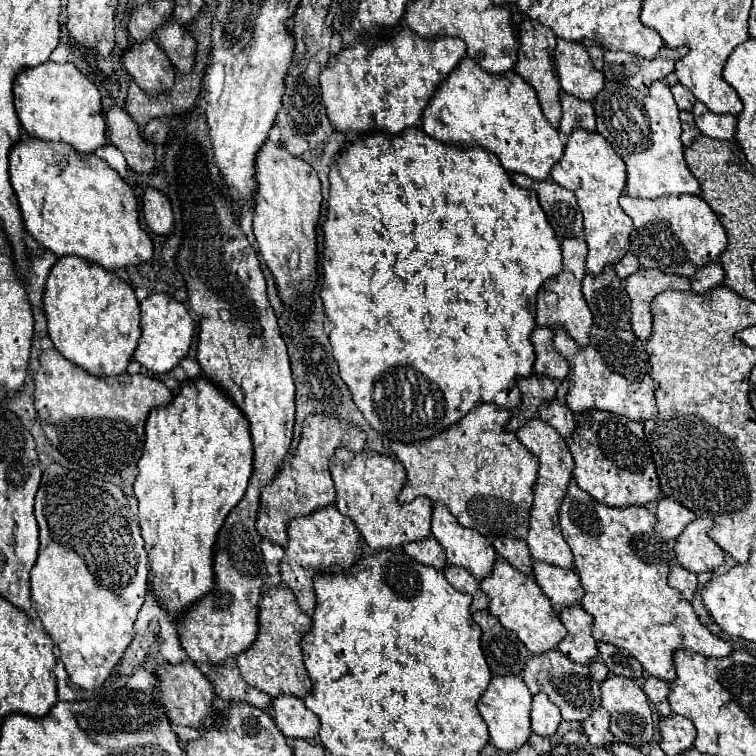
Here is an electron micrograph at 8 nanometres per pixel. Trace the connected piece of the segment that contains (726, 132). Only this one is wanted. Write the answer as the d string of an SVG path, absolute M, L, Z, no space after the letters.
M696 102L694 104L694 120L696 120L696 126L698 130L708 136L708 138L714 138L714 140L734 140L734 134L736 134L736 116L730 116L730 114L714 114L710 112L702 102Z

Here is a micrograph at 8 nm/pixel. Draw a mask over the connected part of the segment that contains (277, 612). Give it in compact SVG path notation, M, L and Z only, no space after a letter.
M288 586L272 588L270 594L266 594L260 602L260 632L252 650L246 650L236 658L242 678L250 686L266 692L272 698L306 698L306 694L312 690L312 680L304 668L304 654L300 642L310 632L310 628L312 618L298 608L294 592Z

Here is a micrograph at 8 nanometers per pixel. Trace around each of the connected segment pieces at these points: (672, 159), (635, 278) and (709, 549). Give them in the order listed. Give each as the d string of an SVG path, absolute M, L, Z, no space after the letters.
M606 82L604 90L596 96L592 102L594 112L596 112L596 124L598 124L598 134L602 134L616 154L626 162L628 168L628 184L626 192L632 198L660 198L660 196L680 196L680 194L690 194L690 196L700 196L700 184L696 176L690 172L690 168L684 162L684 146L682 146L682 130L680 130L680 110L672 98L670 86L666 82L654 82L650 86L650 94L642 96L630 86L618 86L612 82Z
M640 268L636 274L626 278L626 292L632 300L632 330L642 342L646 342L652 334L650 304L658 294L666 290L690 292L692 284L684 276L664 274L660 270L646 270L646 268Z
M696 518L680 534L674 550L678 562L696 574L700 572L718 572L724 568L724 550L708 536L708 530L714 526L710 518Z

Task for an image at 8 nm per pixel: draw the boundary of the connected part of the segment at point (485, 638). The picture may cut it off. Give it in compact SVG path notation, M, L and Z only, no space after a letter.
M486 610L476 612L474 622L482 628L482 650L492 676L520 676L530 654L528 648Z

